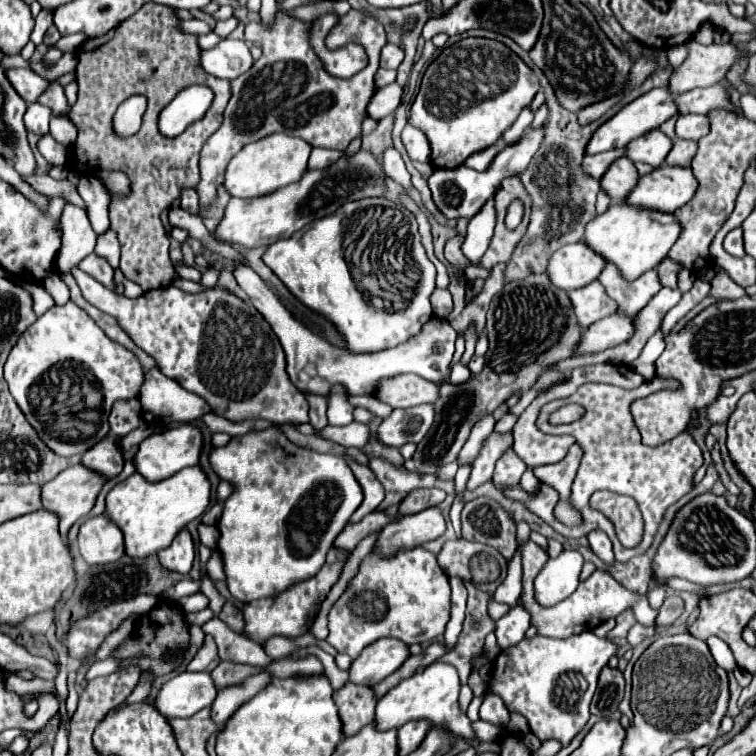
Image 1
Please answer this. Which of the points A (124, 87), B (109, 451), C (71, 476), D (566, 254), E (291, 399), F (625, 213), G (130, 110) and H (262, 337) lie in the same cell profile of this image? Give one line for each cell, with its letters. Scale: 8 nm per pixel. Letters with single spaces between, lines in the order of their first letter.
A
B
C
D
E H
F
G

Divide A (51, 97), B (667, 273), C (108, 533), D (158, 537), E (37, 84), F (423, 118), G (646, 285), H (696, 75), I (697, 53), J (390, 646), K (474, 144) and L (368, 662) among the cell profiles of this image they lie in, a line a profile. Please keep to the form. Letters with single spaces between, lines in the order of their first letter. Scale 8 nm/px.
A
B
C
D
E
F K
G
H I
J L

